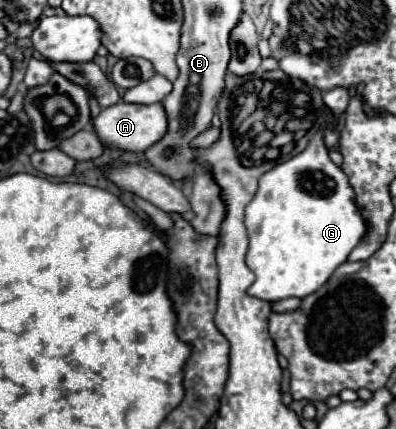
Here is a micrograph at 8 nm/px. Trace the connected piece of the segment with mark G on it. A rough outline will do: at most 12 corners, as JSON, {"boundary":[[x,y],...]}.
{"boundary":[[323,130],[245,208],[249,296],[305,298],[365,222]]}

